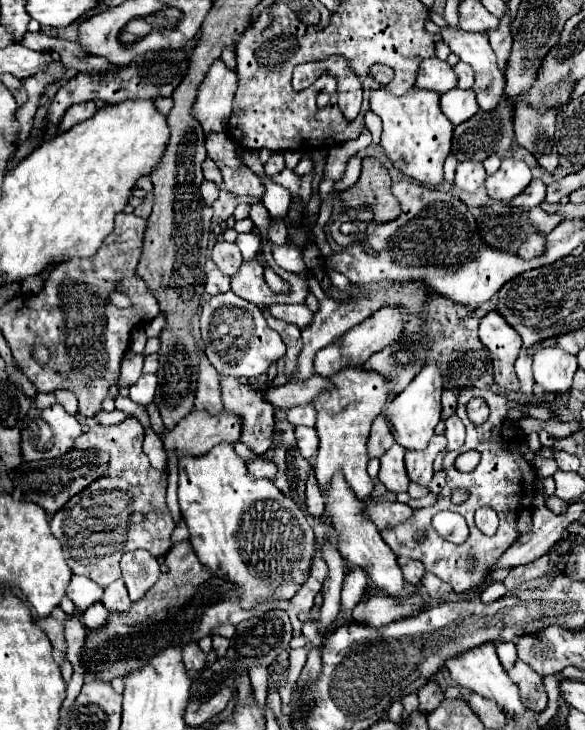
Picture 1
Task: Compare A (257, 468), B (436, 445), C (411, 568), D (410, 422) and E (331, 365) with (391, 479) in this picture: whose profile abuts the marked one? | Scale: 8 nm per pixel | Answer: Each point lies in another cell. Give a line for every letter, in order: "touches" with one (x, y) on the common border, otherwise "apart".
A: apart
B: touches (405, 467)
C: apart
D: touches (401, 445)
E: apart

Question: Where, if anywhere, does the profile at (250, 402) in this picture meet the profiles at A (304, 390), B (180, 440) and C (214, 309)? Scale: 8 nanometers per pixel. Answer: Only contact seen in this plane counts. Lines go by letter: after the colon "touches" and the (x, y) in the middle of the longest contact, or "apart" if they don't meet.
A: touches (268, 401)
B: touches (239, 420)
C: touches (229, 376)

